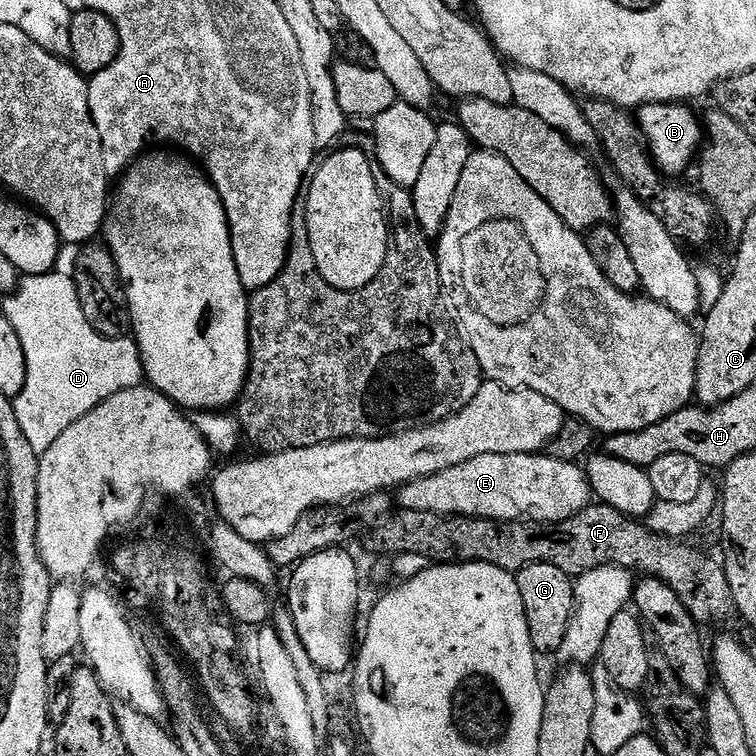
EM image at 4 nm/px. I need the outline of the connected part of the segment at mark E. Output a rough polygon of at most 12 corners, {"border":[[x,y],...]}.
{"border":[[482,454],[398,488],[399,507],[557,524],[587,508],[579,463]]}

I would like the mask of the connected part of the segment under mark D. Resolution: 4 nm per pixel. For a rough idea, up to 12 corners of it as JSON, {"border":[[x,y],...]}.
{"border":[[24,276],[2,315],[14,403],[42,454],[145,379],[135,339],[90,325],[75,277]]}

